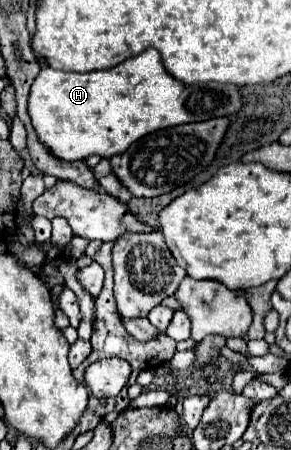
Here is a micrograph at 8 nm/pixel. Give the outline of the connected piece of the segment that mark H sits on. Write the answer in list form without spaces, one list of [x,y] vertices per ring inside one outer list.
[[[147,49],[105,71],[67,73],[43,67],[27,99],[27,113],[39,141],[61,161],[79,161],[89,155],[109,159],[153,131],[231,115],[239,107],[241,95],[235,85],[185,85],[165,71],[155,49]]]

